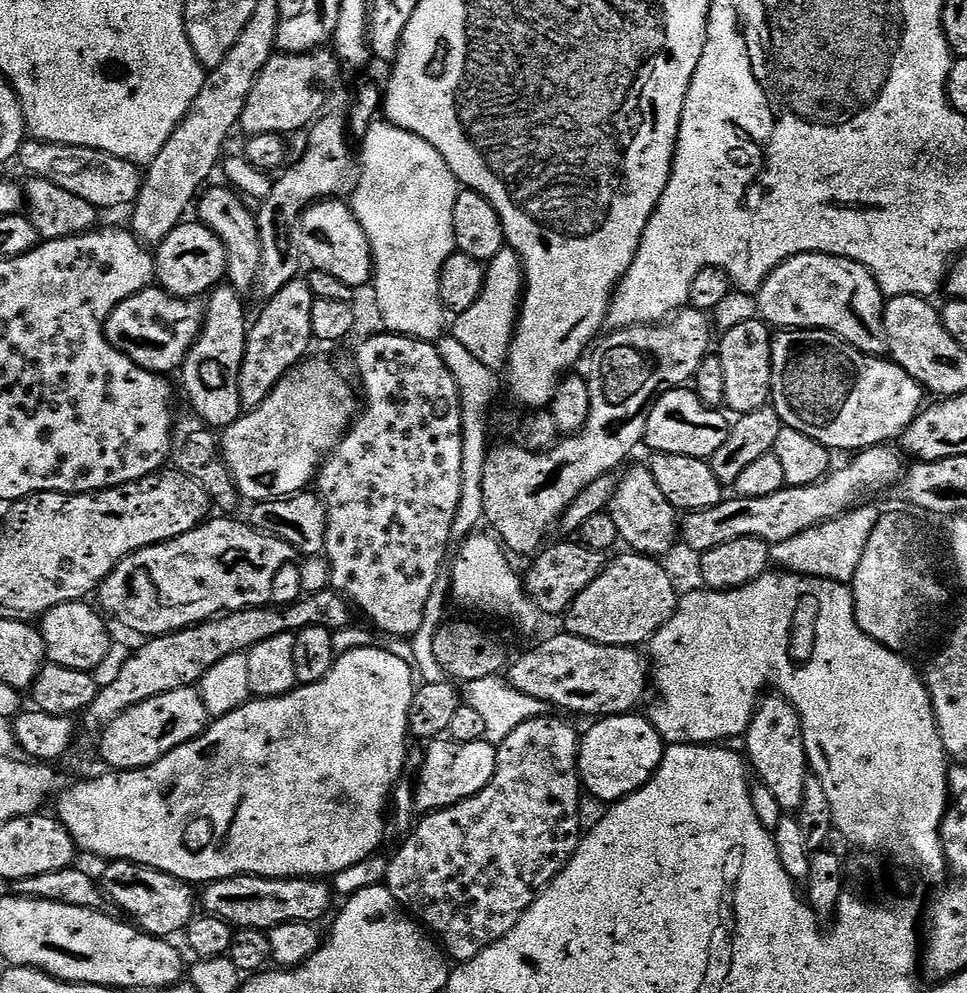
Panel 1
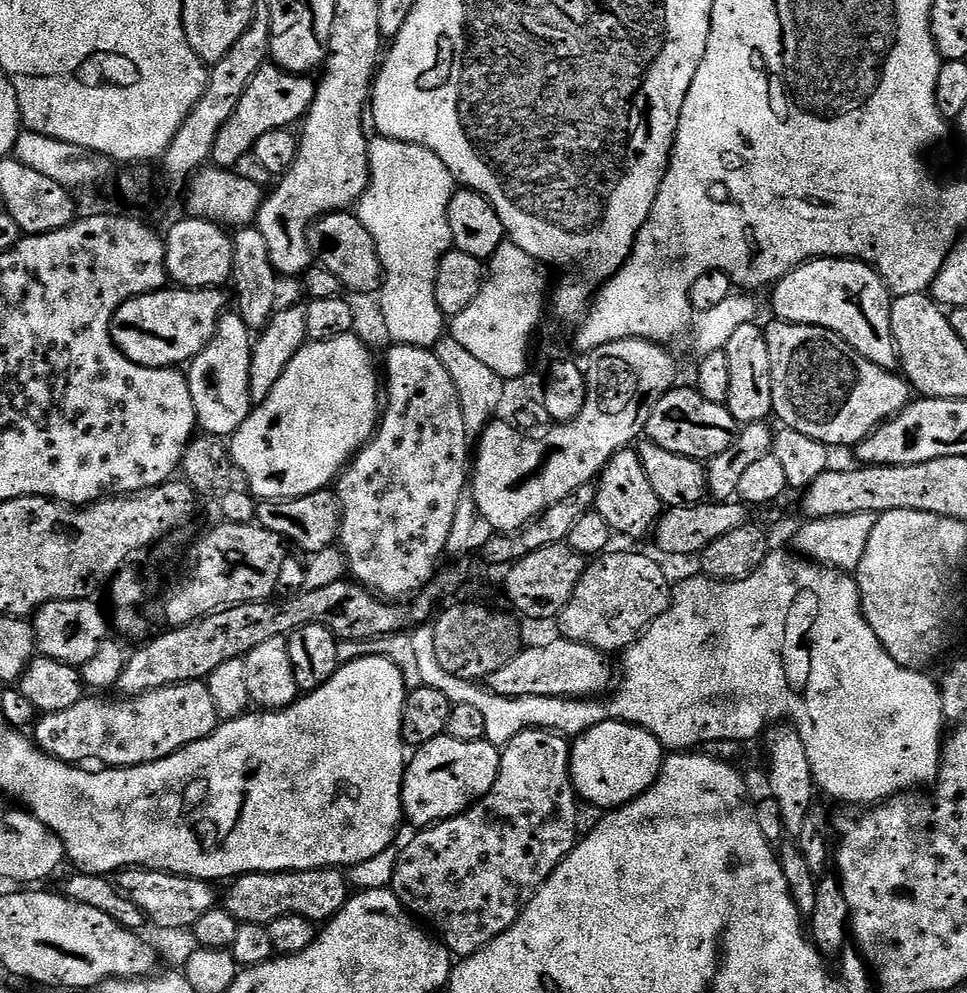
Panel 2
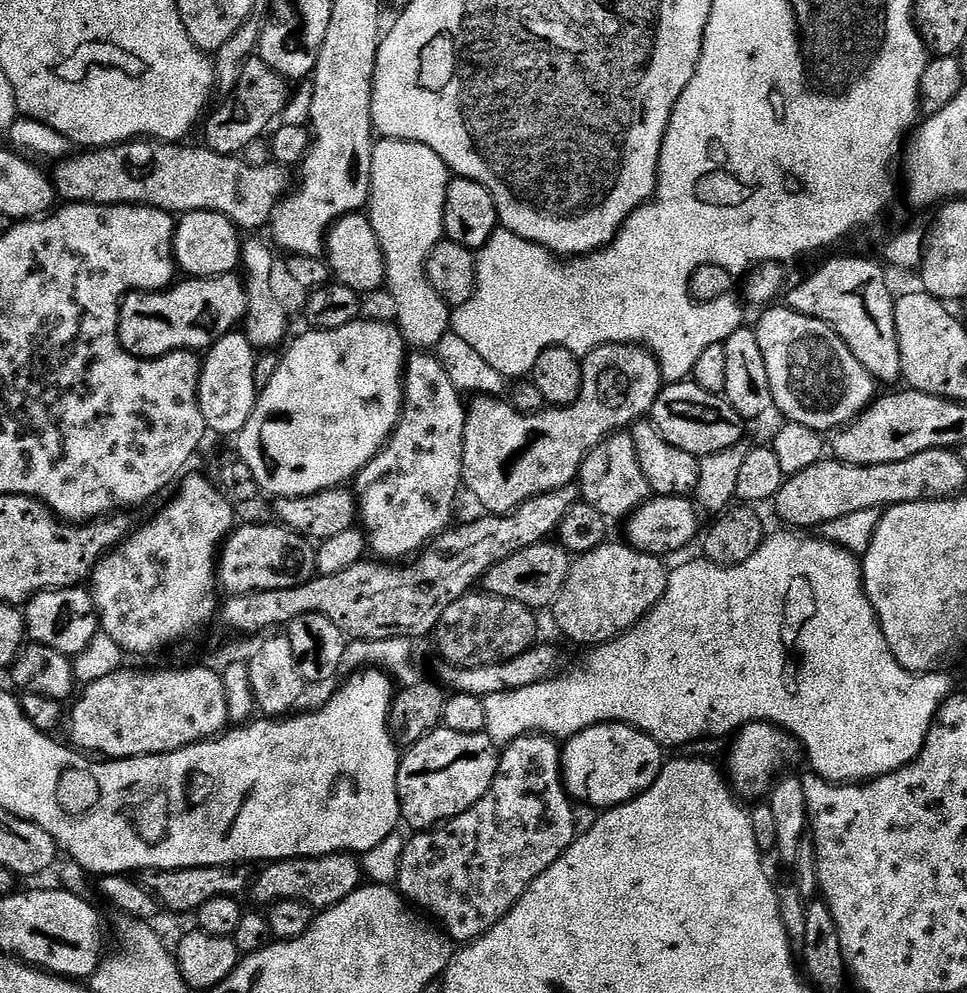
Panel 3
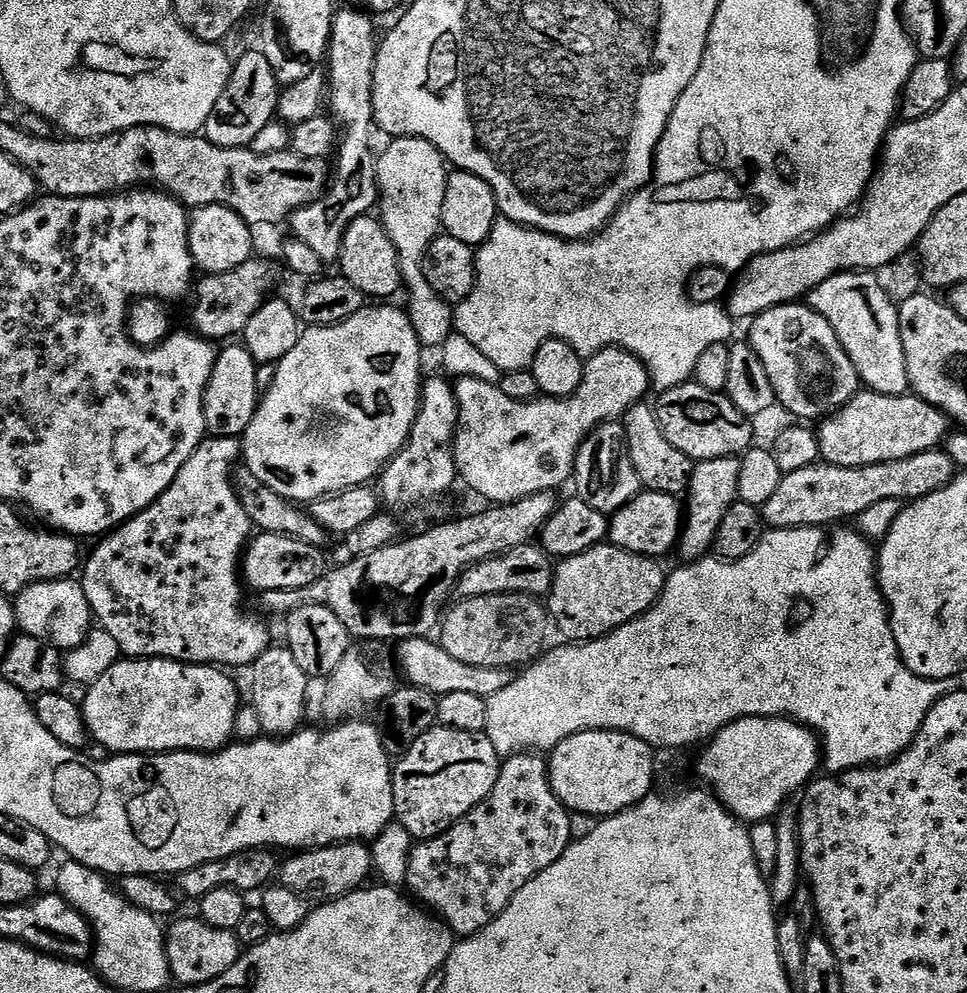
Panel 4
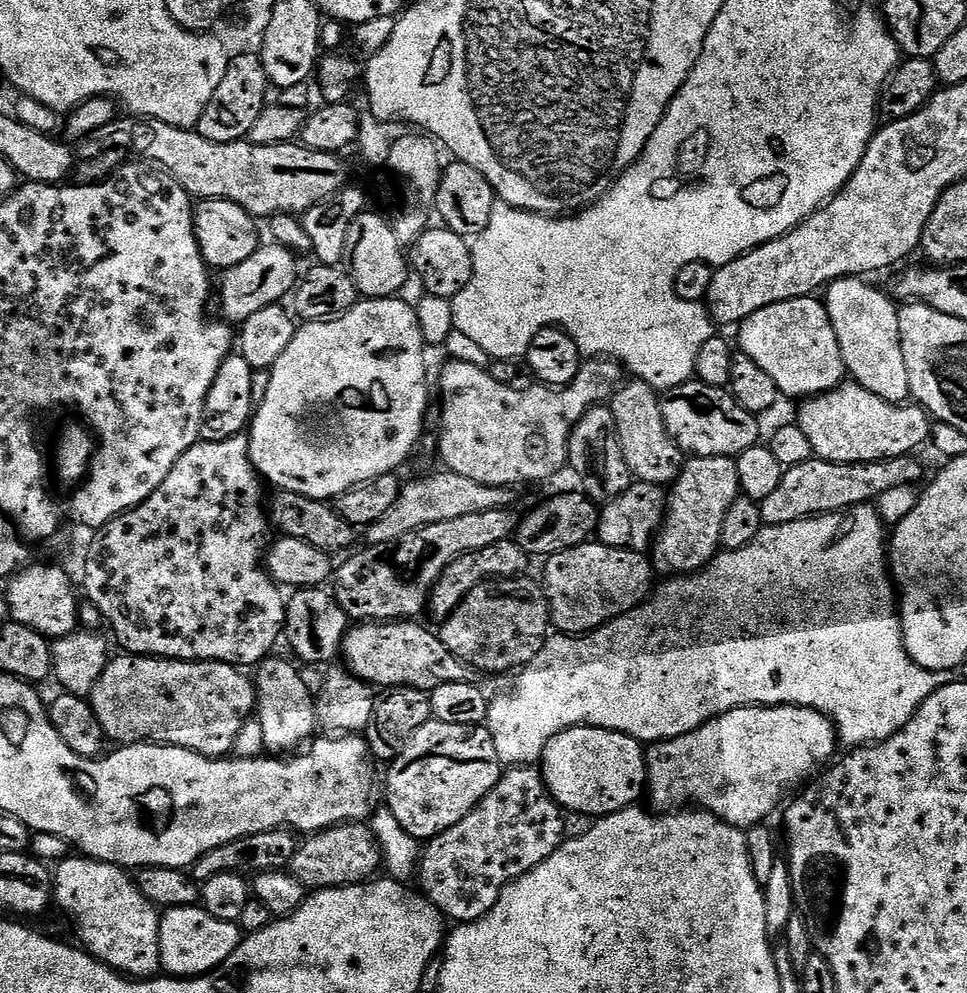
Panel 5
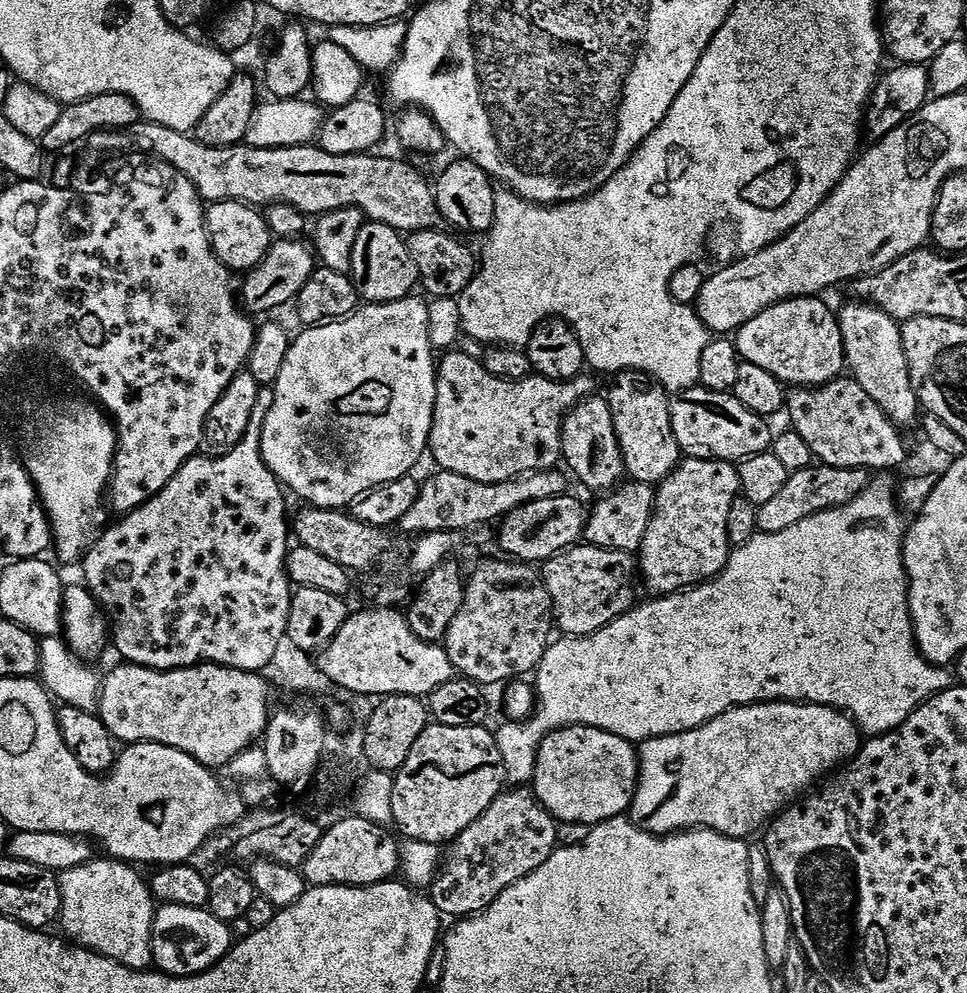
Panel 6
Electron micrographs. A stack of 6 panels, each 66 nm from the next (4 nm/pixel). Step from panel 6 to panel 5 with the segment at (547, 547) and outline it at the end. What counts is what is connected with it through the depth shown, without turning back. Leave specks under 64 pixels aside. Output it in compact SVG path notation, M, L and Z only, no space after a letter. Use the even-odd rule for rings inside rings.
M583 491L564 492L561 496L552 496L545 504L540 504L528 517L517 523L514 539L529 557L547 558L562 550L589 543L596 536L596 527L600 524L600 508L597 501L585 496Z

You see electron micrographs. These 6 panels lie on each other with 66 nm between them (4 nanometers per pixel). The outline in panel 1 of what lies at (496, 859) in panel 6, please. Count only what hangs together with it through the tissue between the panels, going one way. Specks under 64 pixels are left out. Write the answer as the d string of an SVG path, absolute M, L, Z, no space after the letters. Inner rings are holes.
M545 714L535 716L533 720L522 722L522 726L518 726L498 745L496 769L491 782L478 794L474 794L454 806L442 808L438 812L427 813L421 819L424 821L420 825L417 823L403 837L403 840L405 839L404 845L393 856L390 856L387 861L386 875L386 886L390 890L390 894L394 894L394 898L400 903L405 912L415 917L425 929L435 933L443 951L453 961L455 961L454 959L456 959L456 962L473 960L481 950L489 948L493 942L502 939L510 930L514 930L514 926L526 909L536 901L537 893L548 887L548 883L567 866L569 858L576 852L576 847L580 845L582 839L582 827L580 828L580 792L582 796L582 785L578 771L579 758L580 736L566 721L559 720L558 717L551 716L551 714Z

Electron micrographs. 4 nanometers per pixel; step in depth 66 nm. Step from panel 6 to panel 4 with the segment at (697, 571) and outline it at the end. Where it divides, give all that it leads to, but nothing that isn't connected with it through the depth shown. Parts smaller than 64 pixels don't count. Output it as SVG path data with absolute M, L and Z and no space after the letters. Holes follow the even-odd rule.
M723 456L713 460L699 461L693 467L692 481L688 483L686 497L686 515L682 520L680 529L680 552L681 561L691 562L707 557L713 551L718 526L722 526L722 518L726 518L726 510L736 503L738 497L738 470L740 461L734 456Z

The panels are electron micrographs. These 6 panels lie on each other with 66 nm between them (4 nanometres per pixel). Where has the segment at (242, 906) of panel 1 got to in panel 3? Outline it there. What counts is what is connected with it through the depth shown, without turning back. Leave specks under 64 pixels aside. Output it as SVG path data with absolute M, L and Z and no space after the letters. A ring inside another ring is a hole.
M339 852L329 856L311 856L308 860L278 860L261 868L264 869L255 873L250 896L253 896L258 903L264 904L263 906L271 906L280 900L297 900L303 904L309 904L314 910L323 910L332 908L340 900L345 900L362 884L361 861L355 855L347 852Z

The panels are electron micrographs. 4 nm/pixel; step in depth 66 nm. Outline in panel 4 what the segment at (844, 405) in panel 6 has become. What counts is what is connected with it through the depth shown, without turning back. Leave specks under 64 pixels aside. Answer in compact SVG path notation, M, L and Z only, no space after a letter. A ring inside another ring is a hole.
M861 390L846 406L818 424L823 463L843 468L861 468L931 452L945 443L950 432L948 415L915 394L887 396Z

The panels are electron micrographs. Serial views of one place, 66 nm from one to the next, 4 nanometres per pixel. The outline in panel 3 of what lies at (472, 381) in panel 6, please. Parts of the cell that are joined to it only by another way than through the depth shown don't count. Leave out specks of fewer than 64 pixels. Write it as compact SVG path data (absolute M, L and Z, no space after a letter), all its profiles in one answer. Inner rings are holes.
M603 344L583 357L582 363L582 394L578 394L576 401L567 406L548 406L541 411L520 412L507 399L485 395L477 395L467 405L462 446L462 484L472 491L473 498L484 507L481 509L485 513L513 512L531 496L540 496L573 483L580 475L582 462L590 450L594 450L594 446L613 432L631 429L636 421L645 419L651 413L662 387L662 377L660 363L647 348L635 344Z

